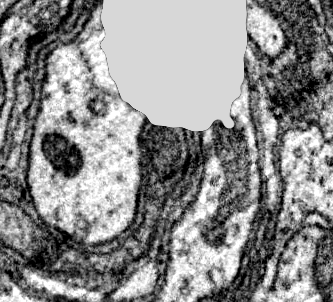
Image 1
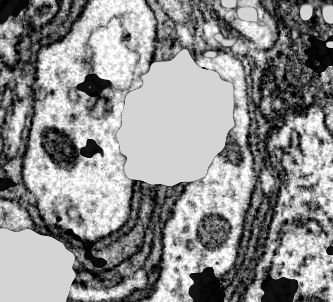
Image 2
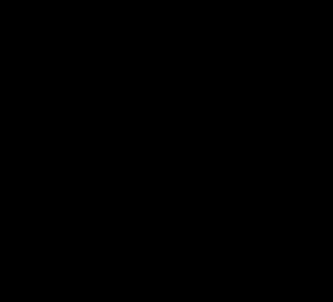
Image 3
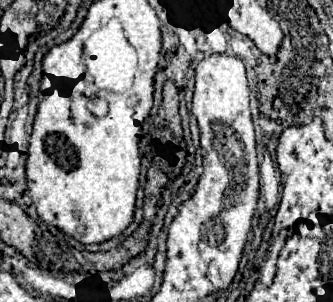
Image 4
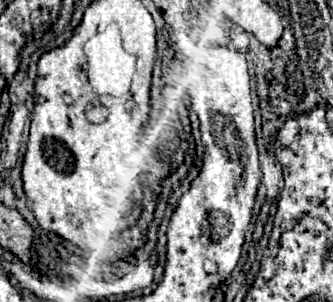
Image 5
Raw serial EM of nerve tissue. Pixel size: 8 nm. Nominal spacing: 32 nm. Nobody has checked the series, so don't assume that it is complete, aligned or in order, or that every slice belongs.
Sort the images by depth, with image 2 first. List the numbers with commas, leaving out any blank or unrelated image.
2, 5, 4, 1

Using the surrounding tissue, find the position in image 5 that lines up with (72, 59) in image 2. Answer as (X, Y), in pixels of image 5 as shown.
(70, 65)

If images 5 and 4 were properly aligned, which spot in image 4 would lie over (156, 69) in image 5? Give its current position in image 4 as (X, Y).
(158, 63)

